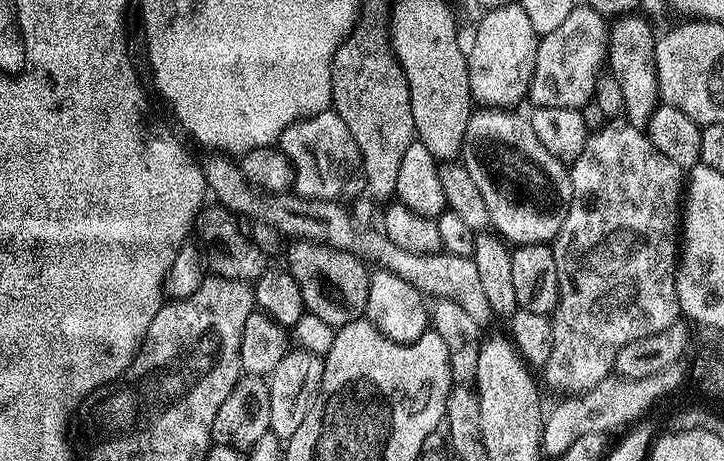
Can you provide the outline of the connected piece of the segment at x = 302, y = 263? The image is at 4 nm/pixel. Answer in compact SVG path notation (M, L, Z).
M302 240L287 249L287 256L286 270L294 278L294 282L298 282L298 290L302 290L305 313L322 318L333 330L365 315L370 272L369 269L364 269L365 261L356 253L343 252L331 248L329 244L314 244L311 240Z

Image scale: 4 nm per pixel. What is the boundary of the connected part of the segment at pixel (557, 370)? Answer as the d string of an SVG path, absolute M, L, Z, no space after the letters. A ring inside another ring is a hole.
M612 122L589 135L582 154L571 161L570 179L572 201L562 230L551 241L560 275L560 300L550 317L554 350L550 350L550 362L544 364L542 375L550 387L579 394L610 375L616 367L618 350L626 342L658 334L681 315L680 299L676 297L676 266L686 176L666 154L654 150L641 129L627 122Z

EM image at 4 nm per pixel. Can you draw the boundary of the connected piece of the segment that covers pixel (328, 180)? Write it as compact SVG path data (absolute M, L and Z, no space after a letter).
M329 110L308 116L292 124L281 134L278 147L290 158L296 175L294 192L308 200L332 200L340 196L340 185L357 171L360 151L356 139L346 130L346 122L336 111Z

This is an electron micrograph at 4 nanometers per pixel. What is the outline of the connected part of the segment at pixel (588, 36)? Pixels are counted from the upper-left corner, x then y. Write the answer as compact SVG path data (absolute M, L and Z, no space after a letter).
M577 6L550 34L539 37L536 46L536 65L527 99L538 108L583 108L594 100L596 84L606 68L608 58L608 30L605 17L592 8Z

